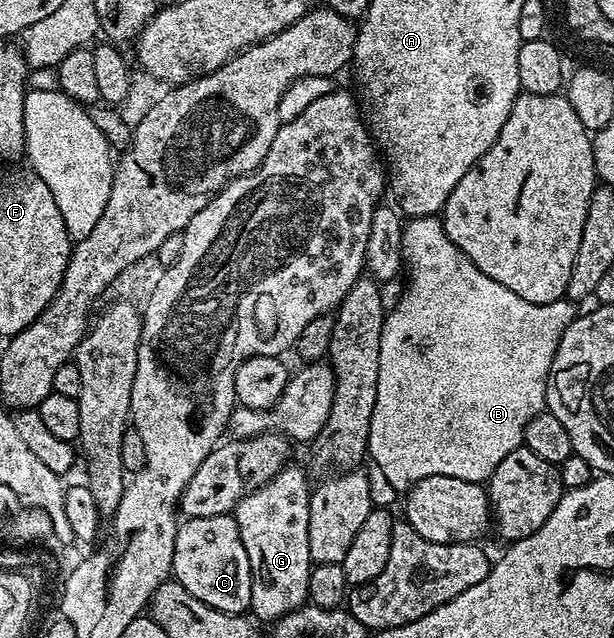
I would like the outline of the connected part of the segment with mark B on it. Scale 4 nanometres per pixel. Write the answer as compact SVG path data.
M439 215L434 216L414 216L404 224L404 237L402 238L403 263L406 265L406 276L408 272L408 289L400 296L400 301L396 305L391 305L390 311L384 317L384 325L382 326L382 338L380 339L380 353L378 354L378 398L374 406L374 414L370 418L370 438L368 439L368 455L367 459L371 463L382 470L386 474L387 481L397 490L407 490L415 486L418 482L422 482L422 478L434 478L435 476L445 476L446 478L462 478L466 482L474 482L475 484L484 484L492 477L494 470L498 466L498 462L502 462L502 458L506 458L506 454L510 454L510 450L521 447L524 443L524 427L526 422L530 422L530 418L534 418L538 413L545 411L546 408L546 386L548 385L548 375L550 374L550 366L554 362L554 354L558 350L558 342L562 342L562 334L566 330L566 326L571 320L575 320L578 315L577 305L573 301L565 298L563 300L555 300L549 304L535 304L534 302L526 302L526 298L518 298L518 294L514 294L514 290L506 290L506 286L494 282L494 278L486 278L486 274L482 274L482 270L478 270L478 266L474 266L474 262L470 262L470 258L466 258L466 254L462 254L462 250L458 250L458 246L454 246L454 242L450 242L450 238L444 229L443 219Z

